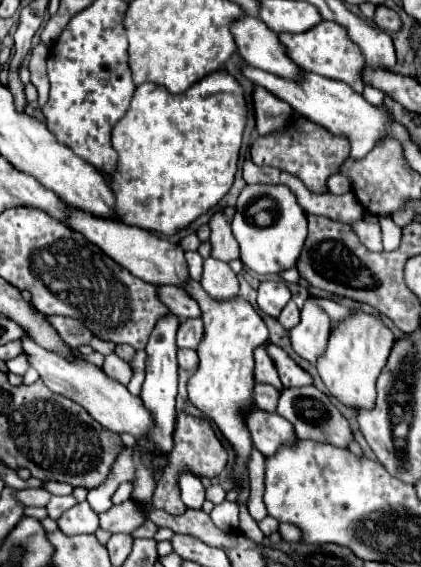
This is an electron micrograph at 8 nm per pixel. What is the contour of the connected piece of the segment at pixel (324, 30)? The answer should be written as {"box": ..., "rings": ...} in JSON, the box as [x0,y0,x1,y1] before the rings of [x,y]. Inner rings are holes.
{"box":[279,21,365,93],"rings":[[[321,21],[319,25],[315,25],[313,29],[293,35],[293,33],[281,33],[279,35],[281,45],[285,47],[289,59],[299,65],[305,71],[313,71],[319,73],[323,77],[335,79],[335,81],[343,81],[347,83],[355,93],[363,91],[363,81],[359,77],[359,71],[363,69],[365,57],[361,53],[361,49],[349,39],[347,31],[343,25],[335,23],[335,21]]]}

